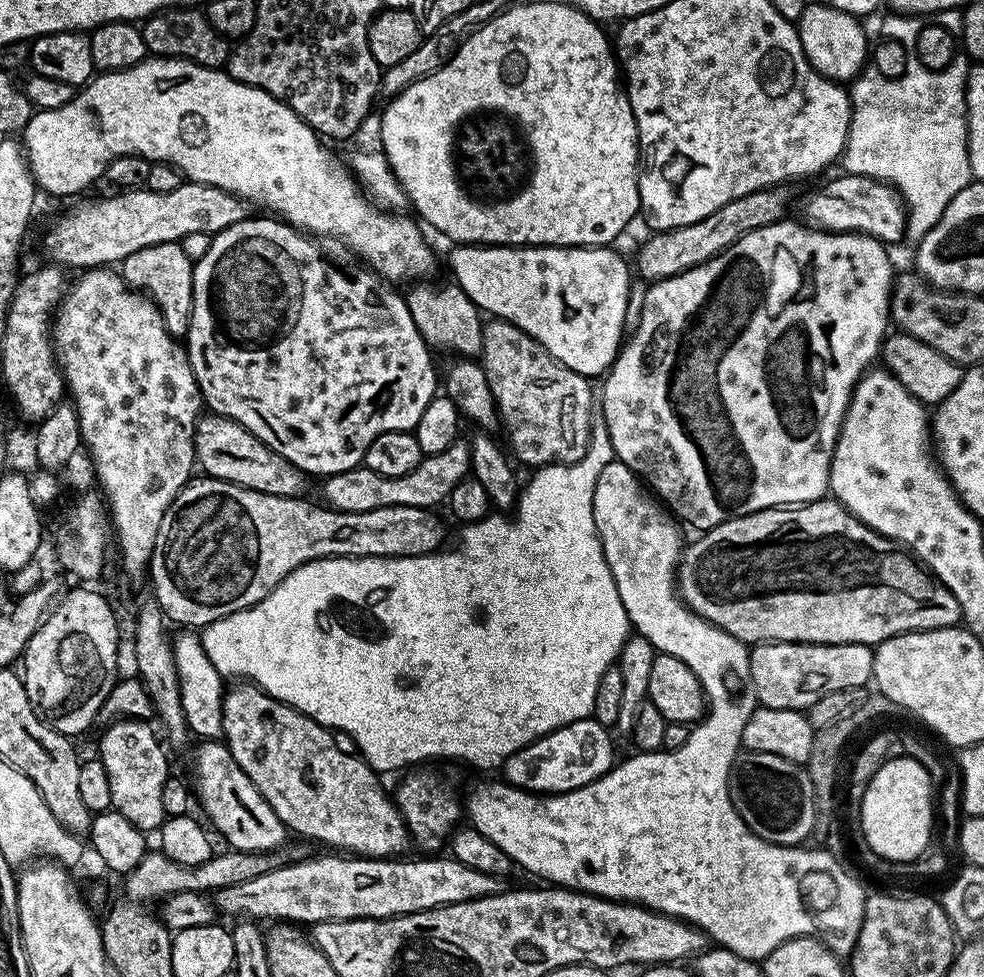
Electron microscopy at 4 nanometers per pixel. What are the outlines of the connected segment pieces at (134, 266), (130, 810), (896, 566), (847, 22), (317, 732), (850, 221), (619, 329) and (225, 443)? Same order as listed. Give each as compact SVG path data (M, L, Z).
M162 242L158 246L146 246L146 250L130 254L130 258L120 261L118 265L119 274L129 288L143 292L149 300L158 305L168 327L168 333L177 338L187 337L188 323L192 317L193 263L180 242Z
M118 720L103 729L98 759L106 766L110 778L110 798L112 808L130 818L134 826L145 834L155 833L164 823L162 806L162 786L170 775L168 760L164 757L165 745L156 741L149 725L142 720Z
M834 498L815 500L809 504L798 504L782 508L767 508L754 514L734 516L718 526L701 531L693 544L685 543L680 553L680 563L676 566L676 587L681 600L703 620L718 626L726 634L738 638L743 644L867 644L875 646L889 640L891 636L900 636L904 632L929 632L935 628L954 628L961 623L962 613L958 598L941 584L935 576L929 574L907 551L894 546L882 534L867 528L856 516L851 516Z
M822 2L809 3L798 21L802 50L812 69L828 80L851 82L864 71L870 56L870 41L859 19Z
M236 682L224 693L222 722L223 743L228 745L230 754L238 766L258 788L262 798L273 808L284 823L287 831L297 832L305 841L317 840L329 844L329 849L344 854L355 854L360 858L396 858L410 848L408 828L391 795L384 793L381 777L359 755L343 752L336 745L337 737L316 720L311 720L289 704L283 704L267 696L261 688L251 682Z
M840 174L837 180L830 181L825 188L805 198L802 220L824 232L861 232L863 236L872 236L886 246L893 246L900 239L905 239L908 213L903 196L892 185L869 176Z
M461 244L453 247L452 272L455 283L471 298L481 310L481 313L498 320L508 320L518 326L526 334L530 334L558 362L562 362L570 370L589 378L603 377L616 361L616 354L622 347L626 336L624 320L629 319L628 302L628 264L613 249L608 246L493 246L490 244Z
M206 414L197 421L195 454L196 463L205 475L258 490L262 494L300 498L305 495L304 487L310 483L302 469L282 458L282 454L267 448L254 434L227 416Z

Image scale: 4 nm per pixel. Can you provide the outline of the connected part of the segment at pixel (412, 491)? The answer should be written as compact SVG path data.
M458 438L446 450L433 456L425 456L410 470L410 474L398 478L386 478L382 474L374 474L374 470L365 468L351 468L342 474L334 474L323 481L323 503L329 508L337 508L343 512L361 512L362 510L378 510L382 506L418 506L419 508L435 509L449 499L458 486L469 476L472 470L470 462L470 447Z

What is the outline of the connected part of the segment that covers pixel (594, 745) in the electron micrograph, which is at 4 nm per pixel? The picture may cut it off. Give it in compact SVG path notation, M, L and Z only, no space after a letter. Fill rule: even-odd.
M591 718L569 724L567 728L555 728L553 732L547 732L533 744L527 744L512 755L506 765L507 771L512 771L511 783L537 794L570 792L581 788L594 777L602 776L608 771L609 761L604 761L604 755L612 748L612 740L608 736L611 736L609 729L603 728ZM579 760L584 760L585 770L592 773L584 772L581 776L572 776L572 764Z

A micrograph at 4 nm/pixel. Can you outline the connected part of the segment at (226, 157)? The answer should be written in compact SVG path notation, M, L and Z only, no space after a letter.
M146 58L140 64L130 66L126 70L99 73L83 85L73 95L72 100L66 102L66 106L58 106L58 110L36 112L22 133L22 147L24 155L28 157L28 169L32 172L32 178L43 191L45 188L52 196L72 196L75 192L90 187L96 179L99 181L103 177L106 166L114 158L144 156L157 164L171 164L173 168L180 171L181 177L185 181L206 186L218 186L218 190L226 190L231 196L236 196L249 205L261 204L268 211L265 213L275 214L284 223L291 224L293 228L299 228L305 234L311 234L316 238L339 240L349 252L359 257L385 282L393 282L392 280L427 281L428 275L436 268L436 256L432 253L431 246L424 241L423 234L420 233L421 225L415 219L407 220L404 214L393 214L372 203L360 186L351 179L349 169L345 165L343 168L338 161L332 160L331 154L324 149L323 143L325 144L325 141L318 133L307 122L301 120L298 114L294 114L294 110L290 110L290 106L286 106L278 98L266 94L266 90L244 84L228 75L227 71L219 68L203 68L189 60L161 60L159 58Z

